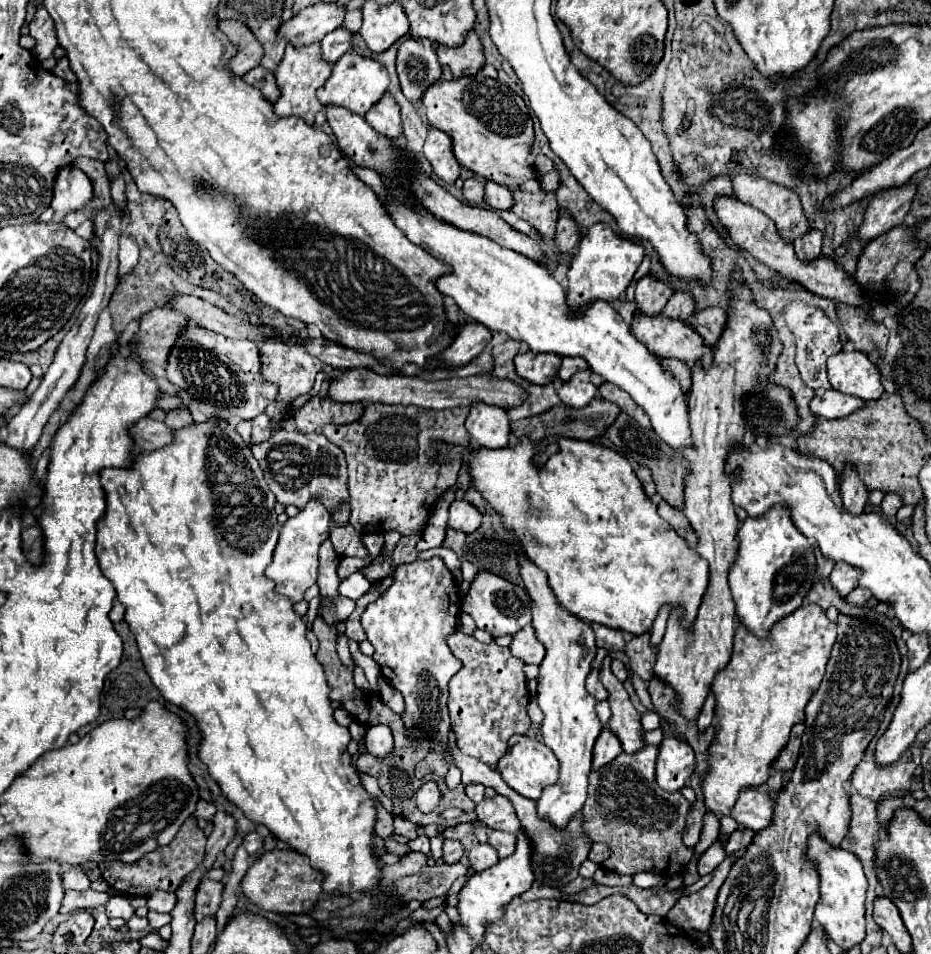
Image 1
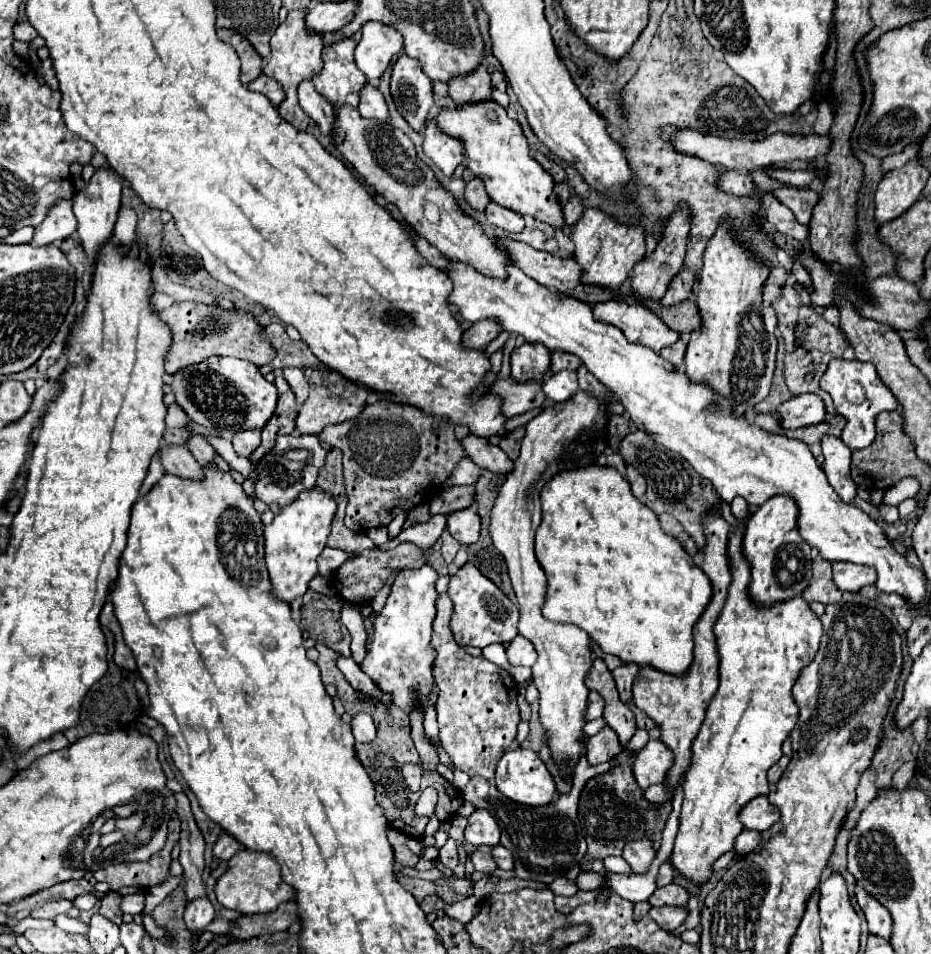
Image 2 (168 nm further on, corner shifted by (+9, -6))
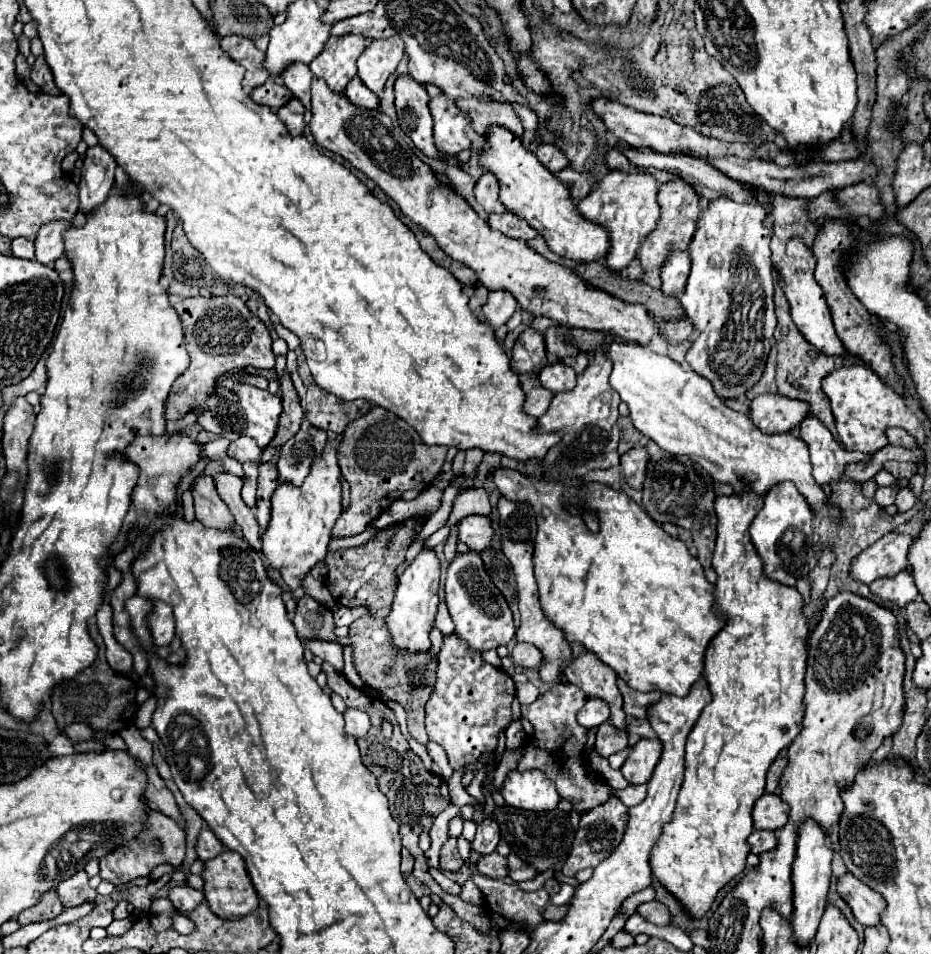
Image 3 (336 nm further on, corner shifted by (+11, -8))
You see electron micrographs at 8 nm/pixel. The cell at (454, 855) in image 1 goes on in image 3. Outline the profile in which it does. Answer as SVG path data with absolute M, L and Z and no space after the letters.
M448 838L446 844L444 844L442 850L440 850L440 868L442 868L442 870L456 872L462 864L464 864L464 860L462 860L460 854L458 854L456 838Z

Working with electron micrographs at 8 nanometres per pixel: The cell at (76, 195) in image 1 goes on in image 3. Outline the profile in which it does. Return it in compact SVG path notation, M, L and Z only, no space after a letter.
M50 220L50 224L42 224L38 230L38 236L34 240L36 246L36 260L42 264L52 264L60 256L64 256L64 244L62 244L62 232L66 228L72 228L72 222L68 220Z

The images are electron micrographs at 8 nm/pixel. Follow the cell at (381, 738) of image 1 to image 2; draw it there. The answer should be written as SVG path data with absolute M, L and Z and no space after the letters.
M358 712L352 722L352 734L356 738L356 742L372 742L376 738L376 726L372 722L372 716L364 714L364 712Z

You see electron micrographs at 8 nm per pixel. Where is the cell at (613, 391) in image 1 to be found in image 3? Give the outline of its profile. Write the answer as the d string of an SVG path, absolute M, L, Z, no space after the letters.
M578 354L578 356L574 356L574 358L566 358L564 360L568 366L572 366L578 374L582 374L586 368L588 368L588 358L586 358L586 354Z

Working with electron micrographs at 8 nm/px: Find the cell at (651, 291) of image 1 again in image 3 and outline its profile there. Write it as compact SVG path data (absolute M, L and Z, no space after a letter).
M674 180L668 184L662 184L658 190L658 204L660 204L660 220L656 230L642 242L642 246L638 248L638 260L644 268L644 272L648 272L650 268L662 268L662 264L666 262L666 256L670 256L670 252L684 252L688 250L692 238L694 238L694 228L698 224L698 216L700 216L700 208L698 208L698 196L692 190L692 186L688 186L684 180Z

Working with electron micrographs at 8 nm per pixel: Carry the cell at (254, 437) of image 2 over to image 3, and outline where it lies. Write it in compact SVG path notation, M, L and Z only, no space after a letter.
M240 436L238 440L234 440L228 448L228 454L232 458L236 458L238 462L258 462L262 450L258 448L258 444L248 438L248 436Z

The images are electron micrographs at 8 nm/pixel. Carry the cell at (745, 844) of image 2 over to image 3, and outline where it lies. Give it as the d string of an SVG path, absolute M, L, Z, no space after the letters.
M754 830L748 838L748 846L752 854L762 854L766 850L772 850L776 842L776 836L772 830Z

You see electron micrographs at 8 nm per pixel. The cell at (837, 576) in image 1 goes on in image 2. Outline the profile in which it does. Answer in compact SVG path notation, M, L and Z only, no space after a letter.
M834 562L834 582L840 590L858 592L862 586L876 582L876 570L864 564L850 564L850 562Z

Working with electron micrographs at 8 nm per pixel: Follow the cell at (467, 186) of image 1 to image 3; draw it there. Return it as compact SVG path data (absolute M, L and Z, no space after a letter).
M484 172L482 176L480 176L480 180L476 182L476 186L474 186L474 196L476 196L476 202L488 212L488 214L492 214L492 212L504 212L506 208L502 206L502 202L498 200L498 180L496 180L496 176L494 174L490 174L490 172Z

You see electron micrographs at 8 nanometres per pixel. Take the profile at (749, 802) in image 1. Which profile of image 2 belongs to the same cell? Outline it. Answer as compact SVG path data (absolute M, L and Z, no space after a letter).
M758 796L752 802L748 802L744 806L744 810L740 812L740 822L744 824L744 828L748 830L758 830L764 832L768 830L774 822L780 820L780 810L768 802L766 796Z

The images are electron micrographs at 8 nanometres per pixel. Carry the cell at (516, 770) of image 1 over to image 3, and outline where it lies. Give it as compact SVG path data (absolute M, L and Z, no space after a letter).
M516 768L510 770L502 786L502 796L506 804L514 808L536 812L554 810L560 800L560 794L556 792L552 780L548 780L544 772L538 772L536 768L526 772L518 772Z

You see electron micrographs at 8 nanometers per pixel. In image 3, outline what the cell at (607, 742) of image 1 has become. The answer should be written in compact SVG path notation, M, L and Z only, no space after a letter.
M604 722L604 724L598 726L594 750L600 756L608 758L608 756L624 750L626 746L628 746L628 734L626 734L626 730L618 730L612 724L608 724L608 722Z

